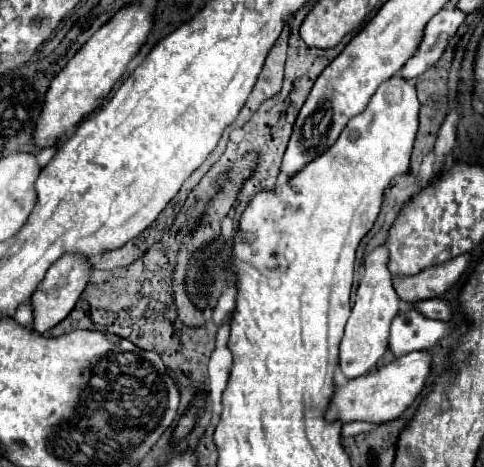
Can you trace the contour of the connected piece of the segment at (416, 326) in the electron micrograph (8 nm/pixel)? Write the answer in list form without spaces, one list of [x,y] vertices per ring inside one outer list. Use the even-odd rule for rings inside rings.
[[[414,306],[400,312],[390,326],[390,352],[404,356],[412,350],[432,348],[436,342],[456,330],[454,322],[424,318]]]

